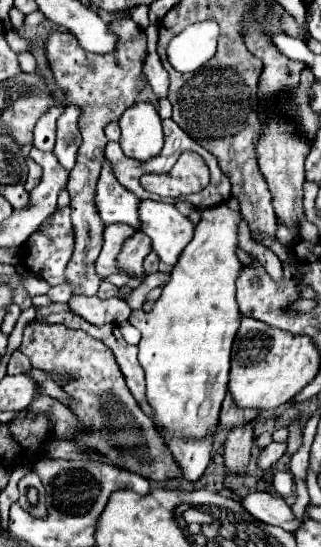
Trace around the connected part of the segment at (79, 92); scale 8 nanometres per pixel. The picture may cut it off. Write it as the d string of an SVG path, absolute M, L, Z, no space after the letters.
M118 18L110 24L110 28L120 36L118 50L114 54L90 54L78 46L78 40L70 32L50 32L44 46L46 46L46 58L54 72L56 84L66 92L68 100L72 104L82 106L82 118L80 118L80 132L82 132L82 148L78 150L78 162L74 170L70 172L68 190L70 190L70 208L72 208L72 224L76 234L76 248L74 254L66 266L66 282L72 286L72 296L86 294L94 296L100 286L100 278L96 274L96 258L102 250L102 232L104 222L98 216L94 192L96 182L102 168L104 158L104 146L108 144L108 138L104 136L104 128L108 122L118 120L122 112L134 104L140 90L148 84L146 76L142 74L144 58L146 58L146 34L138 24L130 18Z

